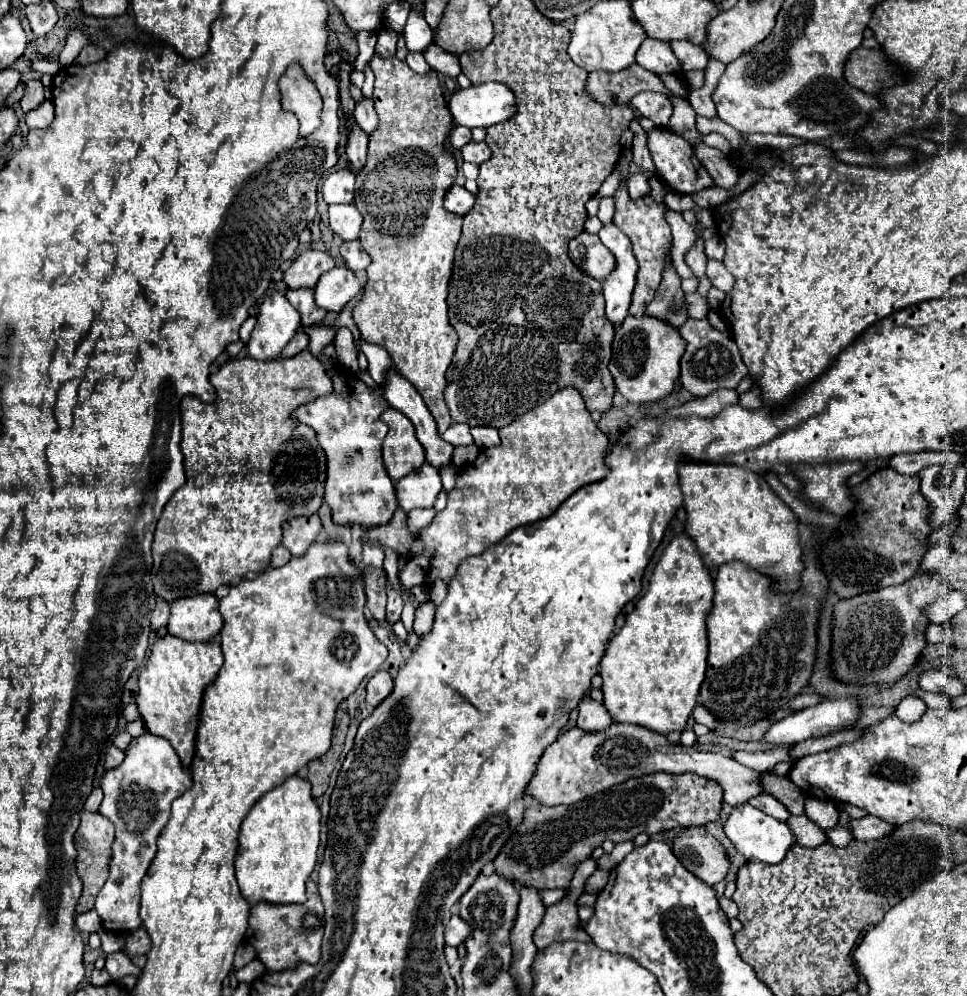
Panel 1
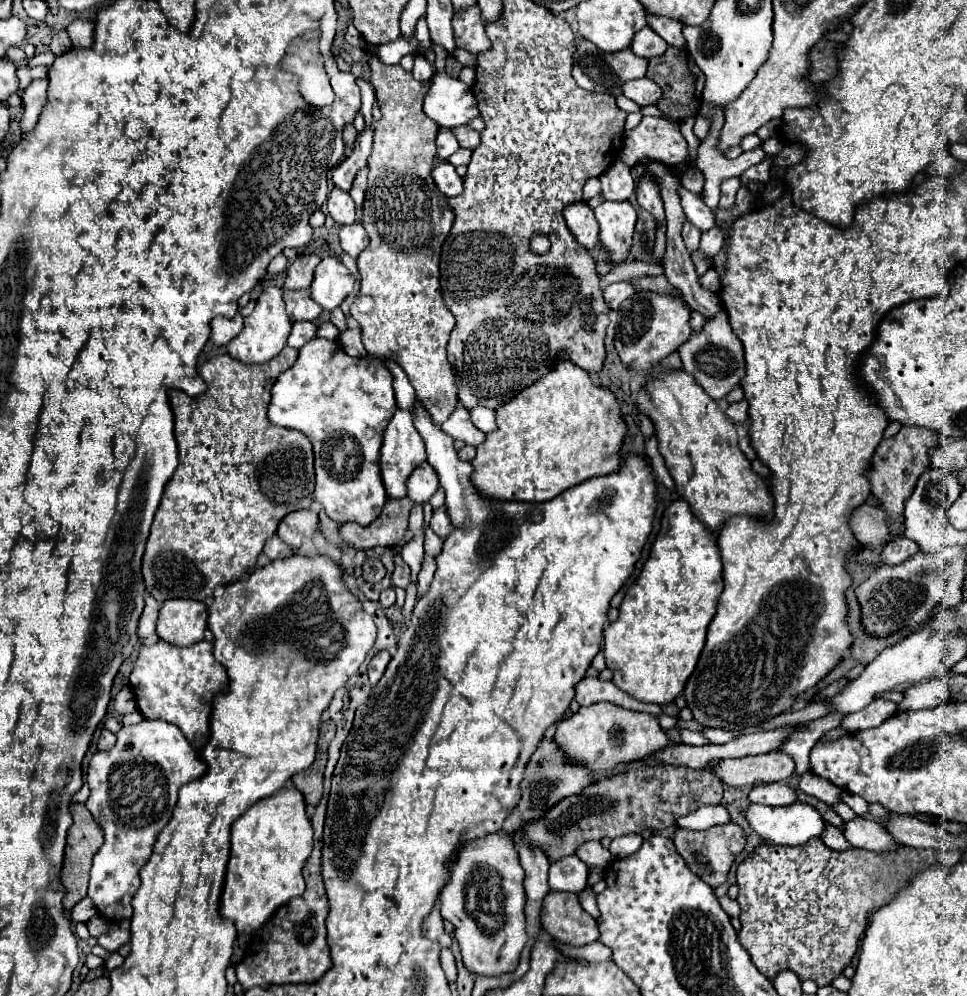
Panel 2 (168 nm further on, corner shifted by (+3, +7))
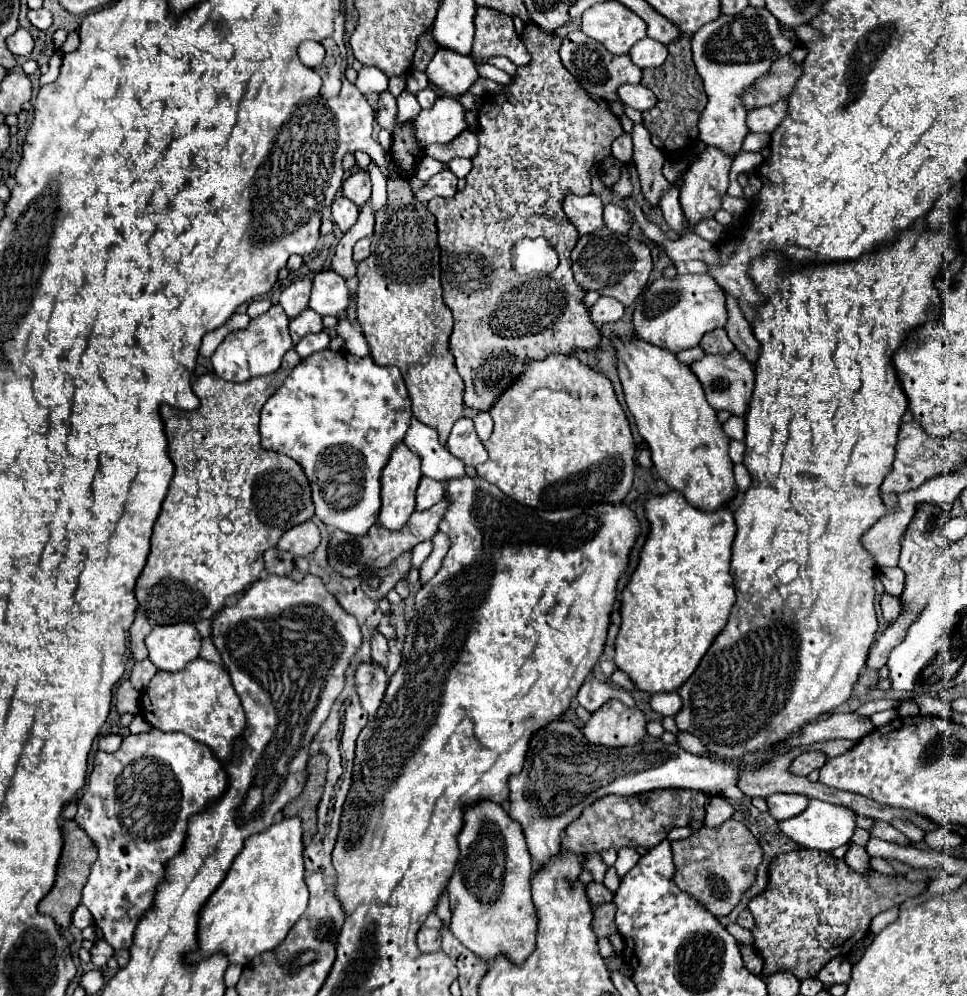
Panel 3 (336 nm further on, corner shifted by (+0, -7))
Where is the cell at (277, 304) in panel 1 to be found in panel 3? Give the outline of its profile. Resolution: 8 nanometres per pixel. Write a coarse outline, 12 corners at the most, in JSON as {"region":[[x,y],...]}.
{"region":[[279,304],[227,334],[215,376],[245,382],[273,374],[293,348]]}

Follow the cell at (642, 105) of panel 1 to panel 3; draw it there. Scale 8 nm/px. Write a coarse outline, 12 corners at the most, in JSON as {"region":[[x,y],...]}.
{"region":[[623,84],[617,94],[627,106],[647,110],[657,102],[643,84]]}

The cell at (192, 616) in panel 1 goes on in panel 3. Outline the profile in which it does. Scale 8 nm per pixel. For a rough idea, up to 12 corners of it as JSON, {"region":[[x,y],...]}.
{"region":[[193,624],[155,626],[145,638],[157,670],[177,672],[199,656]]}

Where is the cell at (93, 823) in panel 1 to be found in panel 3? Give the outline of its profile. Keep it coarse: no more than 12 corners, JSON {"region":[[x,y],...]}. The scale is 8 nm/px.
{"region":[[73,820],[61,822],[63,852],[51,892],[39,902],[67,930],[95,862]]}

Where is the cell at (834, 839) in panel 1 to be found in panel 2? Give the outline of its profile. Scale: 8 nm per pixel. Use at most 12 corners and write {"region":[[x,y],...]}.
{"region":[[860,816],[844,822],[854,848],[880,852],[898,842],[882,824]]}

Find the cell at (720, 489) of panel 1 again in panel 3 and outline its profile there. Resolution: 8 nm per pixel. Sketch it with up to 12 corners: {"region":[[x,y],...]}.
{"region":[[609,336],[657,474],[701,510],[735,494],[697,376]]}

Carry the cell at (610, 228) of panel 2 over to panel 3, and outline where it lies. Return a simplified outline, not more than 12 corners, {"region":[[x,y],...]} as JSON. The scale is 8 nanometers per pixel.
{"region":[[615,202],[605,204],[607,228],[629,232],[631,216]]}

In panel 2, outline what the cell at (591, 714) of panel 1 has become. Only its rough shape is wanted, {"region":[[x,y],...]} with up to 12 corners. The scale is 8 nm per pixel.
{"region":[[586,676],[576,684],[576,702],[612,702],[626,710],[660,716],[660,706],[644,706],[614,682]]}

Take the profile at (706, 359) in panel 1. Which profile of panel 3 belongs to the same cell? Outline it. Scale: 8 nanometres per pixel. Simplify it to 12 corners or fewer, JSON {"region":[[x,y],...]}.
{"region":[[737,350],[691,364],[715,410],[745,416],[753,366]]}

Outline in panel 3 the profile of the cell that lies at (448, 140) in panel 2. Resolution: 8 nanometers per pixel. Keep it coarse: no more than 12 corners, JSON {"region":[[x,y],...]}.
{"region":[[423,154],[415,162],[415,178],[427,182],[447,168]]}

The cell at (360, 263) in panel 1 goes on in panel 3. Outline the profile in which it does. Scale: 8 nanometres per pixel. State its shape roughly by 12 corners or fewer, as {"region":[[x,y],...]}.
{"region":[[369,238],[353,246],[353,260],[361,262],[369,256]]}

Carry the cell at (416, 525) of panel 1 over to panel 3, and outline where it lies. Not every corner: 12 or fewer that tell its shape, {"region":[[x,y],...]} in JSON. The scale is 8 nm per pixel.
{"region":[[419,542],[413,548],[411,564],[419,566],[433,550],[431,542]]}

